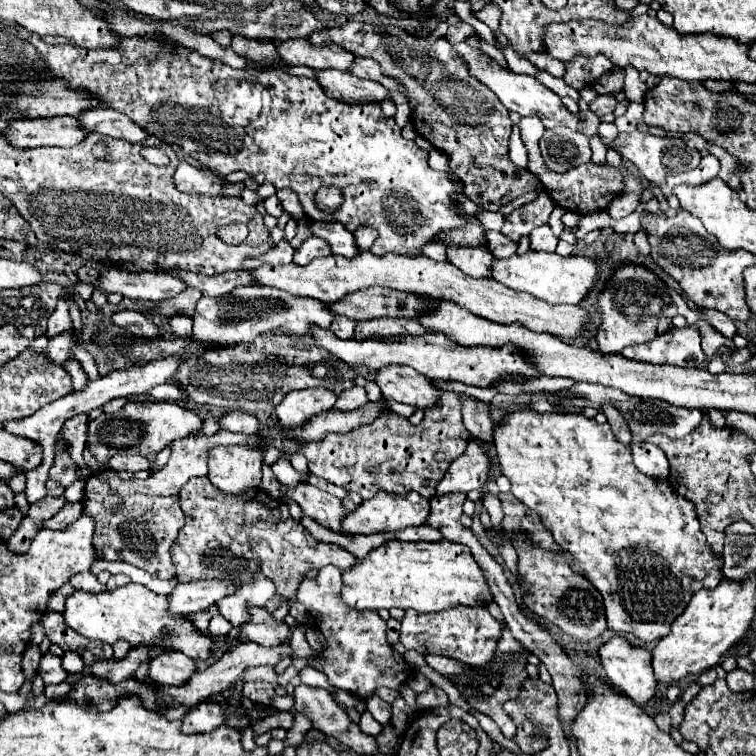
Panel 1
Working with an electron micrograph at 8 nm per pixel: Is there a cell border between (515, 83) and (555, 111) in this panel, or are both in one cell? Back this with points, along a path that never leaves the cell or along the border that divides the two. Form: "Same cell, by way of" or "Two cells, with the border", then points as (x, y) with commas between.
Same cell, by way of (527, 97), (552, 102)

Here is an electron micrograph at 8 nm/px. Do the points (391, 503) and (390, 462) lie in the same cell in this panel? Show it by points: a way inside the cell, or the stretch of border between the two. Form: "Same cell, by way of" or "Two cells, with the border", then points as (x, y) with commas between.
Two cells, with the border (364, 501), (370, 500), (381, 490), (391, 494), (407, 494), (407, 492), (415, 491), (421, 494), (421, 496), (430, 499)

